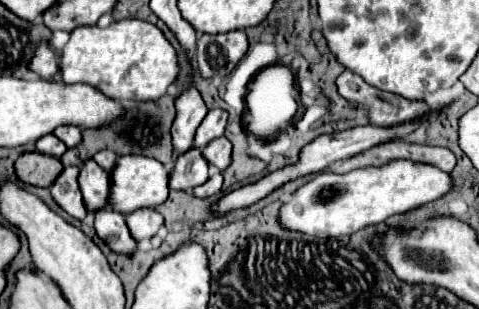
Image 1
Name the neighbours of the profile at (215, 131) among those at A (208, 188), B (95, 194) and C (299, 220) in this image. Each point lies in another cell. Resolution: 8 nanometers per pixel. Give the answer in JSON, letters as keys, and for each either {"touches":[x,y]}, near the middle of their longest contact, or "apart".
{"A":"apart","B":"apart","C":"apart"}

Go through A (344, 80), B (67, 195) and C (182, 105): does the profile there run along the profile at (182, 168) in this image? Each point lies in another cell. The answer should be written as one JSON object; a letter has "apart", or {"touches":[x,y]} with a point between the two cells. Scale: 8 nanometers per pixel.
{"A":"apart","B":"apart","C":{"touches":[186,150]}}

